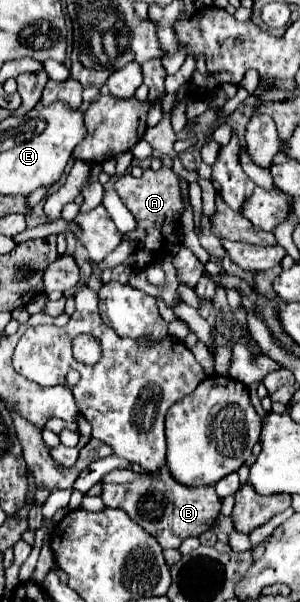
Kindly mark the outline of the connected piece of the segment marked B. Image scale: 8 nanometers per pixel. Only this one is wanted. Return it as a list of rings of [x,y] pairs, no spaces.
[[[161,470],[159,478],[137,478],[129,484],[105,484],[103,502],[107,508],[121,508],[145,530],[155,534],[161,548],[179,548],[189,536],[201,536],[213,526],[221,512],[219,496],[213,488],[185,488],[173,480],[169,470]]]

